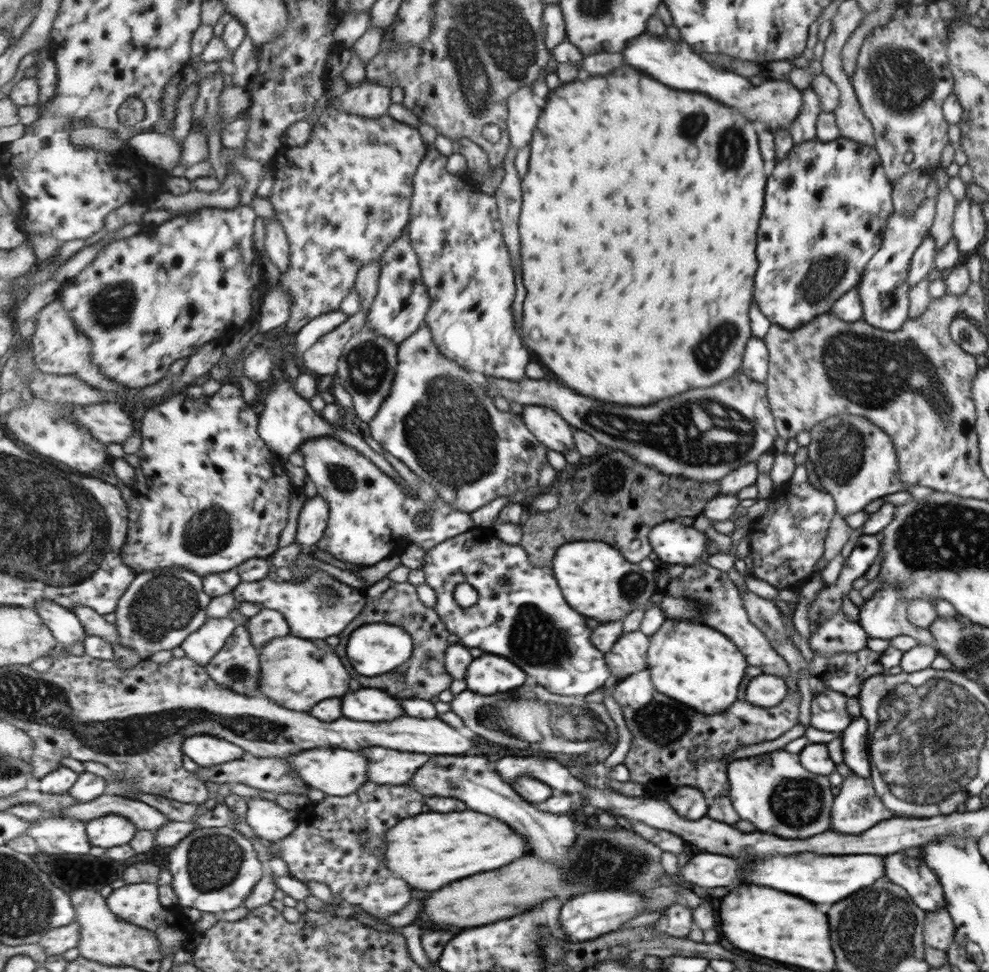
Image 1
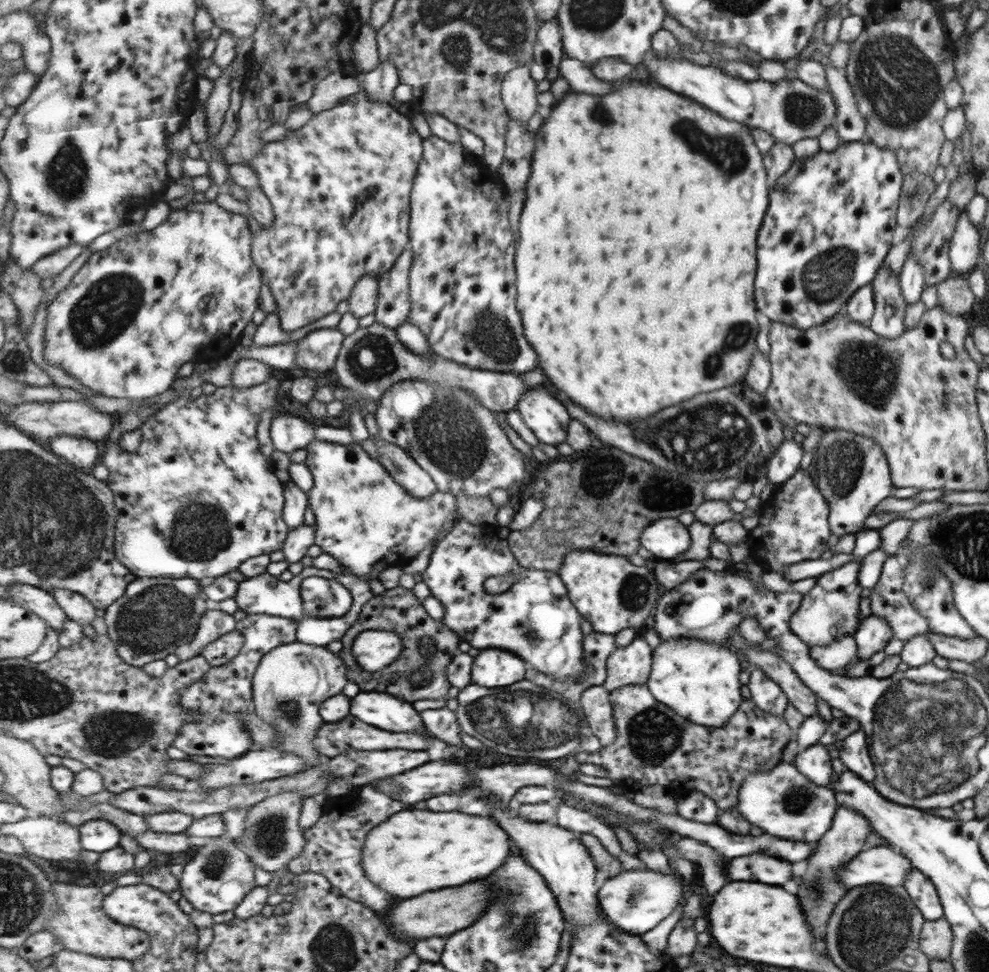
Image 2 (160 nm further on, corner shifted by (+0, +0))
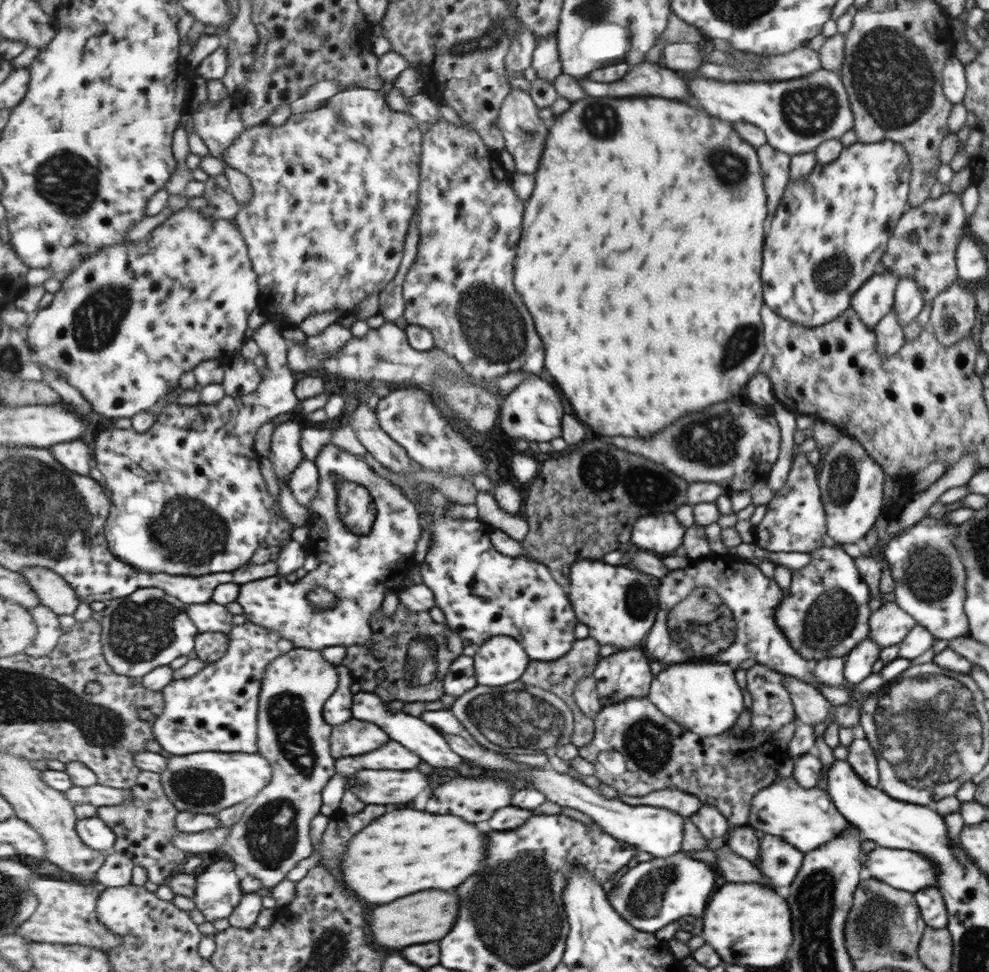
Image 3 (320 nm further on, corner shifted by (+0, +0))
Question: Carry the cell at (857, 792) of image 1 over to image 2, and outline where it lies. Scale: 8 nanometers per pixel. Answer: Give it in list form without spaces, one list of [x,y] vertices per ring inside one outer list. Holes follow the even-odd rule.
[[[844,805],[839,806],[834,812],[833,823],[822,838],[809,843],[809,846],[813,846],[813,854],[807,858],[805,870],[809,872],[803,872],[803,880],[807,880],[807,884],[801,884],[795,890],[795,896],[803,900],[803,908],[807,908],[807,920],[811,920],[811,928],[815,928],[815,936],[819,936],[819,940],[825,940],[827,920],[833,914],[835,904],[846,895],[847,890],[843,883],[840,883],[837,872],[844,863],[849,863],[859,855],[863,840],[869,833],[871,833],[869,820],[866,820],[857,809]]]

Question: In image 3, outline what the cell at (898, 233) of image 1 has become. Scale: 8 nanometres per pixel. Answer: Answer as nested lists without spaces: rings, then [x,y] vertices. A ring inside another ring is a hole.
[[[891,306],[889,313],[883,315],[873,328],[877,337],[877,349],[882,356],[894,355],[903,346],[902,325],[897,319],[897,314],[898,312]]]

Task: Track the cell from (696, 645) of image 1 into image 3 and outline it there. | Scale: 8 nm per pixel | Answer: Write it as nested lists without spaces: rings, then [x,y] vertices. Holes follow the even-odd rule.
[[[701,658],[701,660],[709,660],[709,664],[667,664],[663,666],[661,671],[654,676],[654,679],[651,680],[651,690],[649,691],[649,695],[647,698],[652,701],[659,709],[659,712],[666,714],[667,717],[671,718],[671,721],[677,722],[679,726],[682,726],[683,729],[691,733],[698,734],[699,736],[717,736],[725,733],[725,730],[729,728],[729,726],[733,726],[735,724],[735,720],[737,720],[737,716],[739,716],[739,712],[743,710],[743,702],[741,702],[741,690],[739,690],[739,686],[737,686],[736,680],[734,679],[734,667],[725,662],[718,662],[712,659]]]

